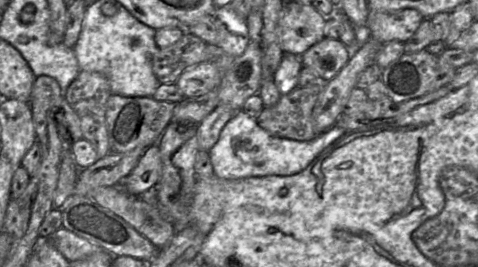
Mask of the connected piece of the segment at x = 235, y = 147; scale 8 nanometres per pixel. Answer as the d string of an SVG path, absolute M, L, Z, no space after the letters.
M237 111L225 124L214 146L208 151L214 175L222 179L242 179L248 177L262 177L268 175L289 176L304 170L325 148L342 137L346 131L335 125L310 141L297 141L287 138L274 137L261 128L256 119L244 112Z

